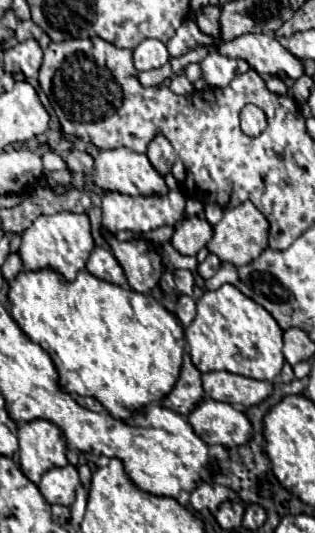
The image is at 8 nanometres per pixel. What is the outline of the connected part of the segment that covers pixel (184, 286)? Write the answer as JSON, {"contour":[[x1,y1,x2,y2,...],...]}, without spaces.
{"contour":[[179,269,179,271,175,271,173,275,175,275,177,291,183,293,183,295,191,295,191,293,193,293,193,275,191,275,191,271]]}

